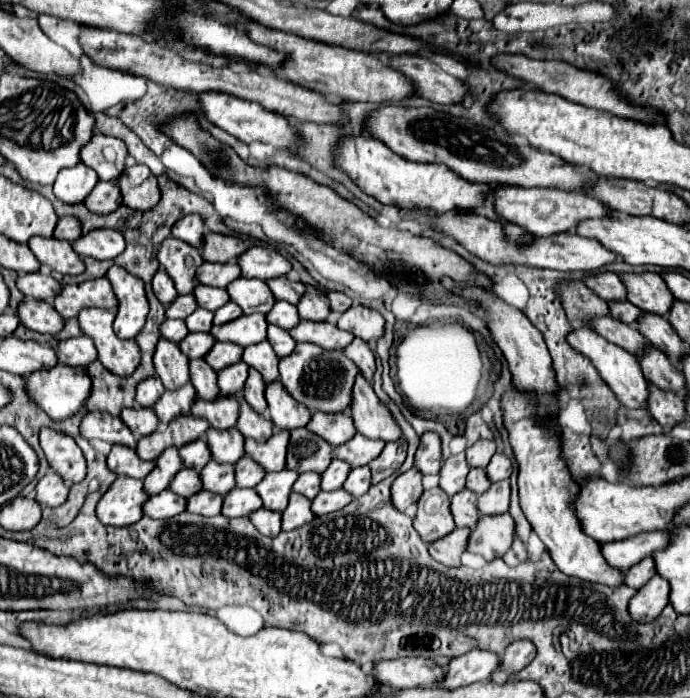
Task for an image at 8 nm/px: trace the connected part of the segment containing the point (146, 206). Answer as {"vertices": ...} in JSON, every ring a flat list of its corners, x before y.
{"vertices":[[145,165,127,167,125,173,119,177,119,187,123,203,137,211,149,211,161,199,157,177]]}

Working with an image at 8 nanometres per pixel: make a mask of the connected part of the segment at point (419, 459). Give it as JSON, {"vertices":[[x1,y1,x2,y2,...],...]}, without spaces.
{"vertices":[[435,431,421,435,421,445,415,453,415,465,423,475,439,473,439,469,441,469,441,439]]}

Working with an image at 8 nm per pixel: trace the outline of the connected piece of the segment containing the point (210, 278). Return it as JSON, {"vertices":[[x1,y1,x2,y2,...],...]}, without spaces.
{"vertices":[[203,263,197,269,197,279,209,287,225,289,229,283,241,277,241,269,237,263]]}

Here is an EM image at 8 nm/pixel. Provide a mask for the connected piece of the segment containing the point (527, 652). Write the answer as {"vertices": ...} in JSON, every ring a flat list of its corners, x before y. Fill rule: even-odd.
{"vertices":[[529,639,513,641,501,659,501,669,513,669,513,673,521,671,523,667,527,667,533,661,535,651,537,649,533,647,533,643]]}

